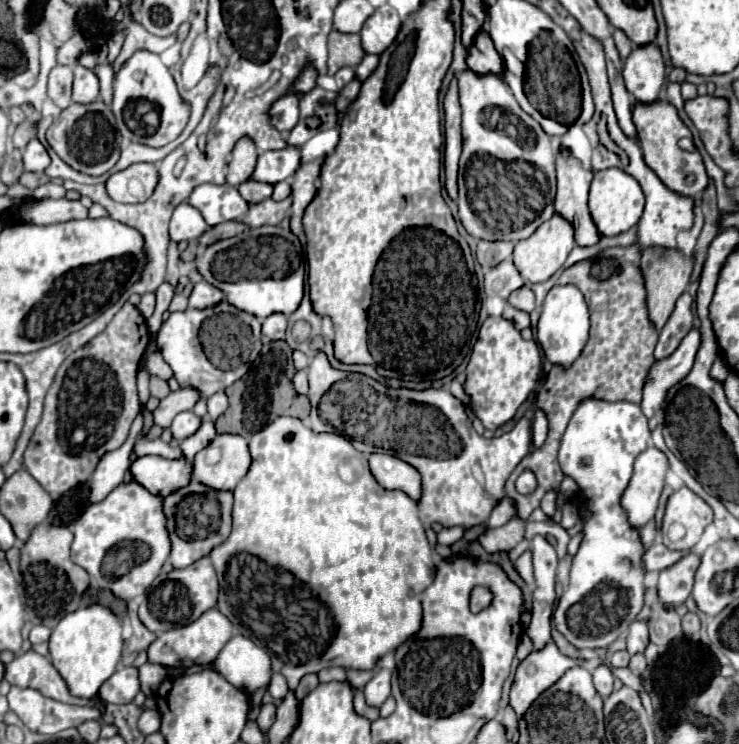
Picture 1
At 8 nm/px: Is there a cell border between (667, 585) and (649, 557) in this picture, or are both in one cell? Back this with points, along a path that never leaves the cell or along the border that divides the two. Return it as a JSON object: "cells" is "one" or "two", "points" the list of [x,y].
{"cells":"two","points":[[657,575],[662,570],[673,566],[678,560],[689,554],[689,551]]}

